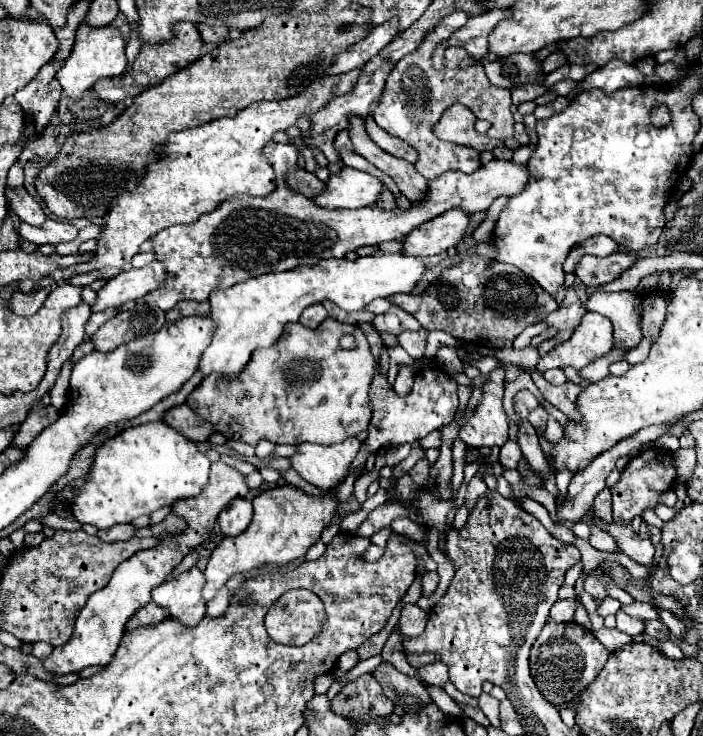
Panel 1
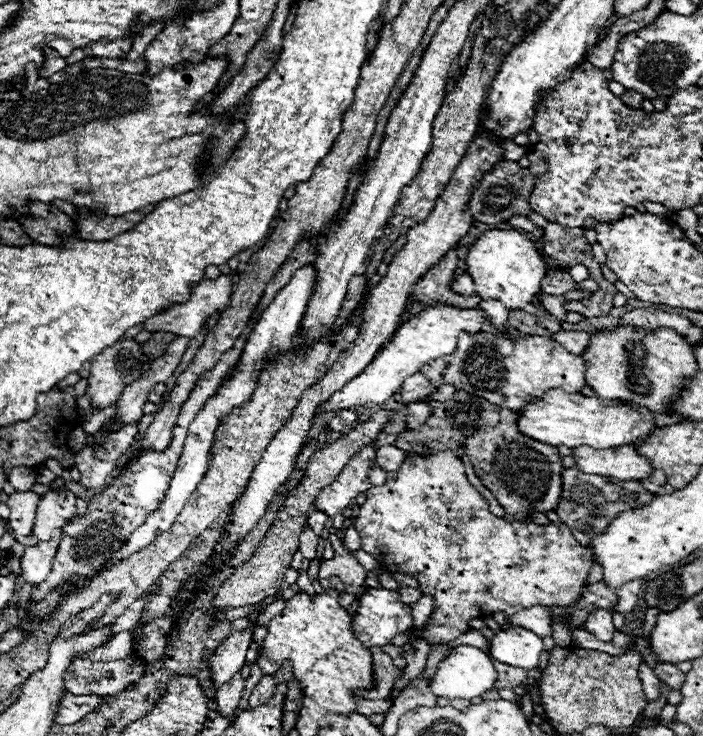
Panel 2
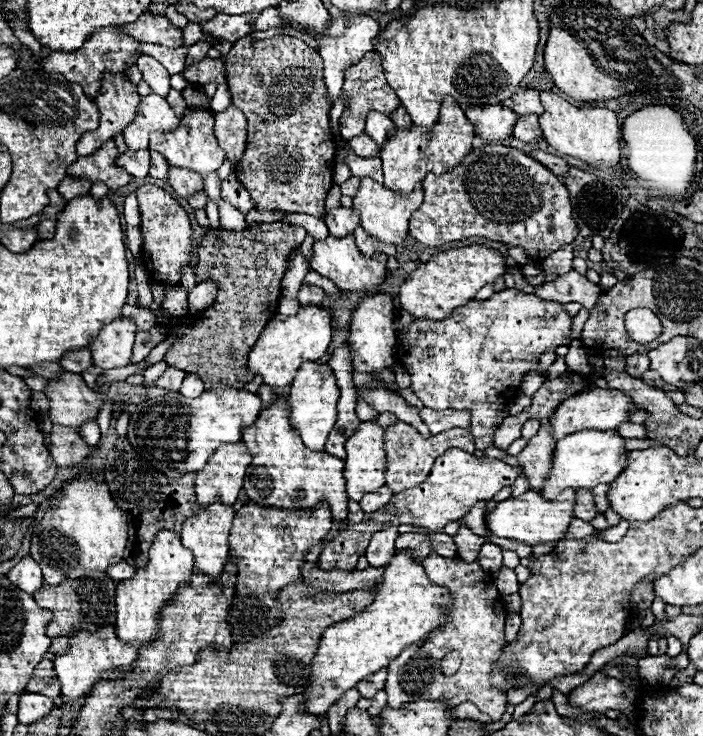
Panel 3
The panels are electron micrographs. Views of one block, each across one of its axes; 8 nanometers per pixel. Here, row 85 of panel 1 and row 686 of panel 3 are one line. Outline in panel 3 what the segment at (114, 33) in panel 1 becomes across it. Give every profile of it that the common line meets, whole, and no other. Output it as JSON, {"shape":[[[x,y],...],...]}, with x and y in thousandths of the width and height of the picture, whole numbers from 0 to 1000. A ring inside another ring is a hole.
{"shape":[[[148,851],[145,856],[139,856],[134,861],[108,859],[100,867],[102,867],[100,886],[83,889],[77,894],[77,910],[80,910],[80,918],[85,921],[85,943],[97,954],[111,951],[111,948],[122,948],[131,940],[134,929],[139,924],[145,924],[148,913],[156,913],[165,908],[179,908],[196,891],[196,880],[182,880],[182,875],[171,875],[171,870],[165,870],[159,851]]]}

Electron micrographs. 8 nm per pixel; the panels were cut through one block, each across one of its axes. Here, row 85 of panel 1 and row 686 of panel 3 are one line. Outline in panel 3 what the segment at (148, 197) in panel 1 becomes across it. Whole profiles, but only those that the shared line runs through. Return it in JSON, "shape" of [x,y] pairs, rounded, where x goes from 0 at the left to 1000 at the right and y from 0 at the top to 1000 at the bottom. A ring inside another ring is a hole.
{"shape":[[[566,750],[549,769],[546,788],[532,796],[532,818],[489,845],[472,848],[455,867],[447,891],[447,916],[441,924],[432,962],[450,970],[464,970],[467,962],[484,951],[489,940],[521,924],[541,908],[549,908],[575,880],[603,872],[620,853],[634,848],[634,834],[643,826],[637,799],[620,796],[603,777],[603,769],[586,753]]]}

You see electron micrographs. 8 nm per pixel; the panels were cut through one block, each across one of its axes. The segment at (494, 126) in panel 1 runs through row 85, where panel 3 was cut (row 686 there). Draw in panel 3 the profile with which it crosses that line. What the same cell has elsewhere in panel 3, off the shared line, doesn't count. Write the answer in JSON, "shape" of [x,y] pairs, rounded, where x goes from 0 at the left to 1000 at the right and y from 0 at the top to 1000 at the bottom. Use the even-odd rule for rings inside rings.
{"shape":[[[612,753],[603,758],[603,772],[609,785],[617,793],[632,793],[643,804],[643,834],[637,834],[637,848],[626,853],[626,859],[615,861],[615,870],[606,870],[600,878],[575,880],[563,897],[552,905],[549,943],[552,959],[569,962],[572,957],[592,951],[637,951],[643,959],[657,954],[677,957],[686,967],[697,970],[700,978],[711,978],[720,965],[720,940],[708,940],[697,932],[697,908],[711,880],[717,878],[717,842],[720,826],[711,804],[703,796],[703,785],[697,777],[686,774],[680,764],[660,764],[657,758],[629,758],[623,753]],[[640,883],[651,883],[657,889],[654,910],[634,921],[626,916],[626,897]]]}

